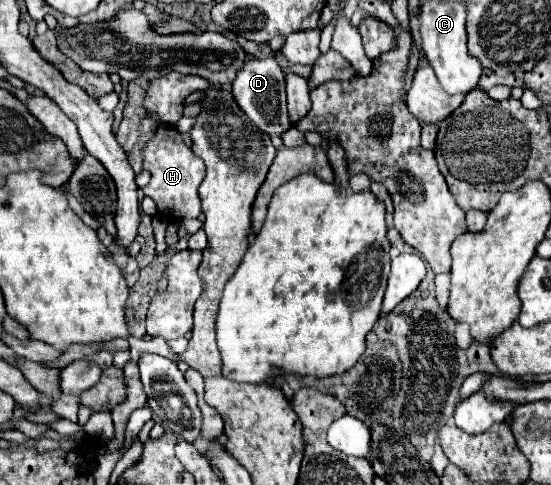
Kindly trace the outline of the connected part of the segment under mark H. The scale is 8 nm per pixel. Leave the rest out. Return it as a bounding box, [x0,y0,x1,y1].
[143,126,205,220]

